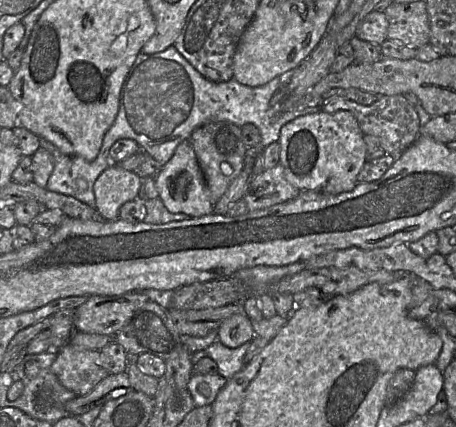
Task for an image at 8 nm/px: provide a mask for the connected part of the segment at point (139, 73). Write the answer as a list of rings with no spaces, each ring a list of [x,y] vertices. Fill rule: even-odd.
[[[174,46],[153,54],[139,53],[134,61],[128,75],[121,88],[119,97],[119,109],[116,118],[104,135],[98,156],[93,161],[87,161],[82,157],[69,156],[61,153],[59,149],[48,140],[38,137],[41,147],[46,149],[53,157],[54,169],[47,182],[48,191],[71,196],[78,201],[96,208],[95,196],[93,191],[94,183],[99,175],[111,164],[109,150],[119,139],[132,139],[140,147],[140,151],[151,156],[160,166],[167,163],[174,154],[177,146],[187,140],[192,132],[200,126],[213,122],[228,122],[238,127],[251,123],[255,125],[259,132],[260,144],[266,147],[270,143],[278,142],[281,128],[288,122],[297,117],[322,111],[321,104],[308,105],[303,109],[292,112],[283,112],[281,102],[270,107],[269,101],[275,91],[283,85],[284,77],[277,76],[265,85],[259,87],[248,87],[240,84],[234,78],[226,82],[211,82],[204,78],[178,51]],[[77,179],[86,180],[87,189],[81,191],[77,187]]]

